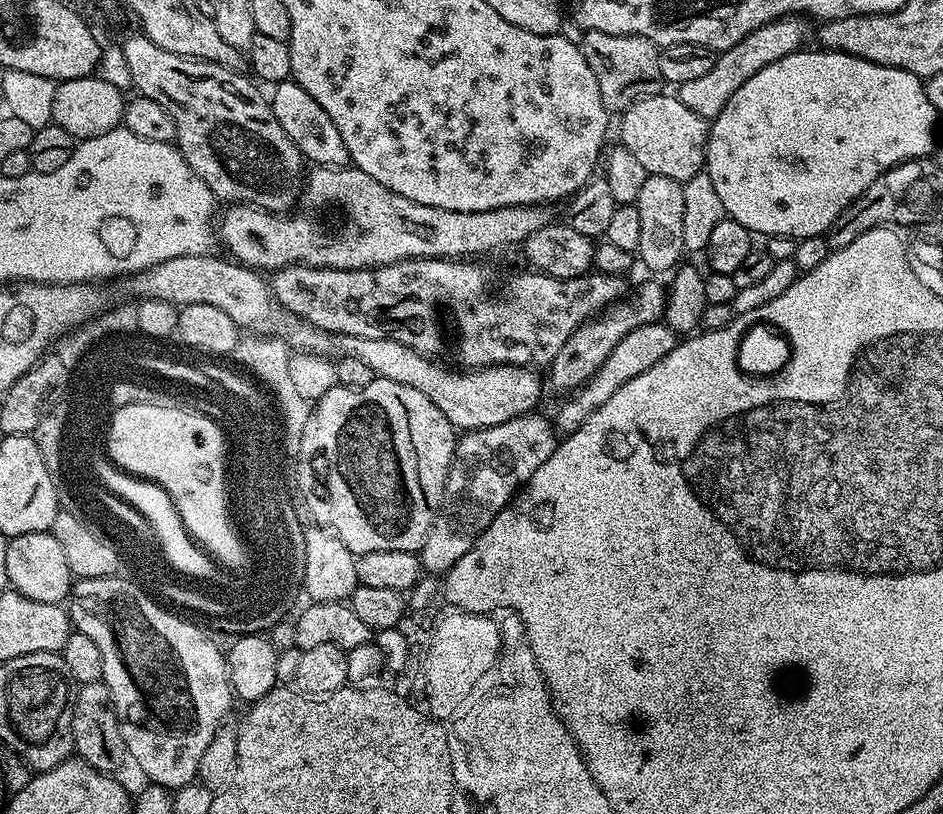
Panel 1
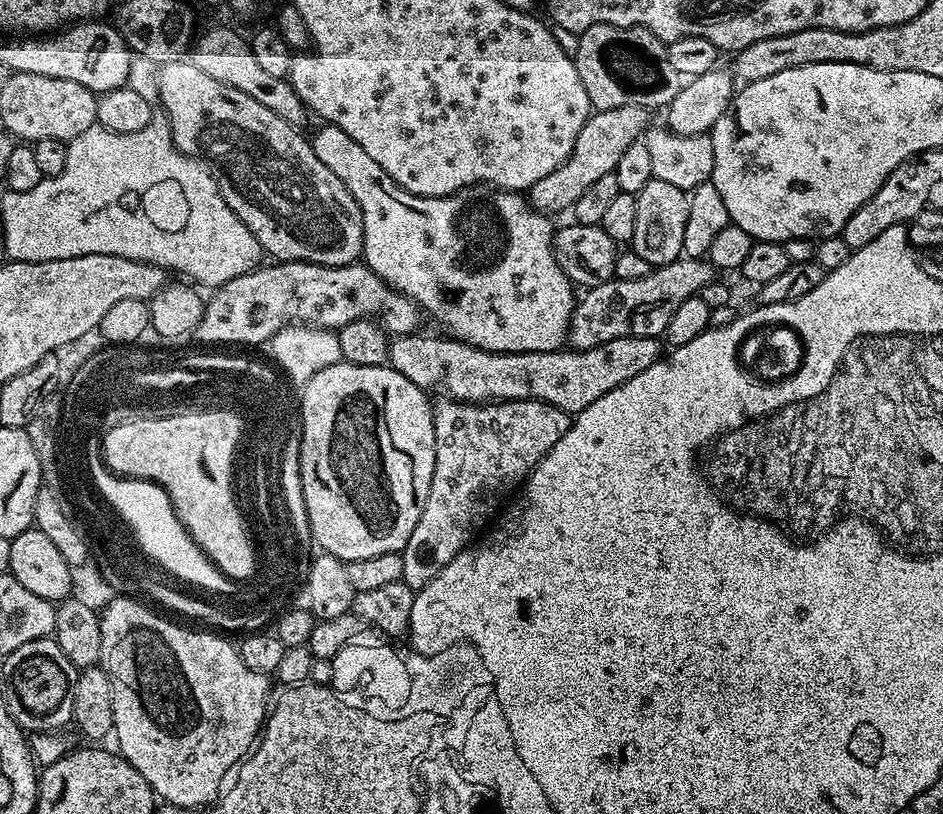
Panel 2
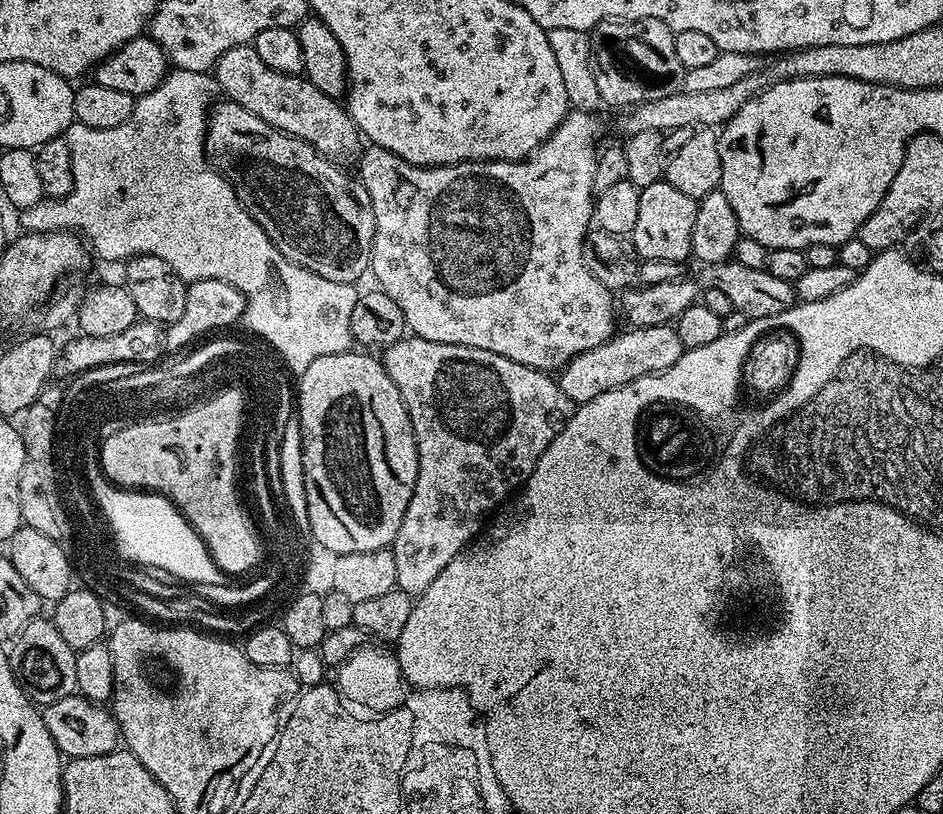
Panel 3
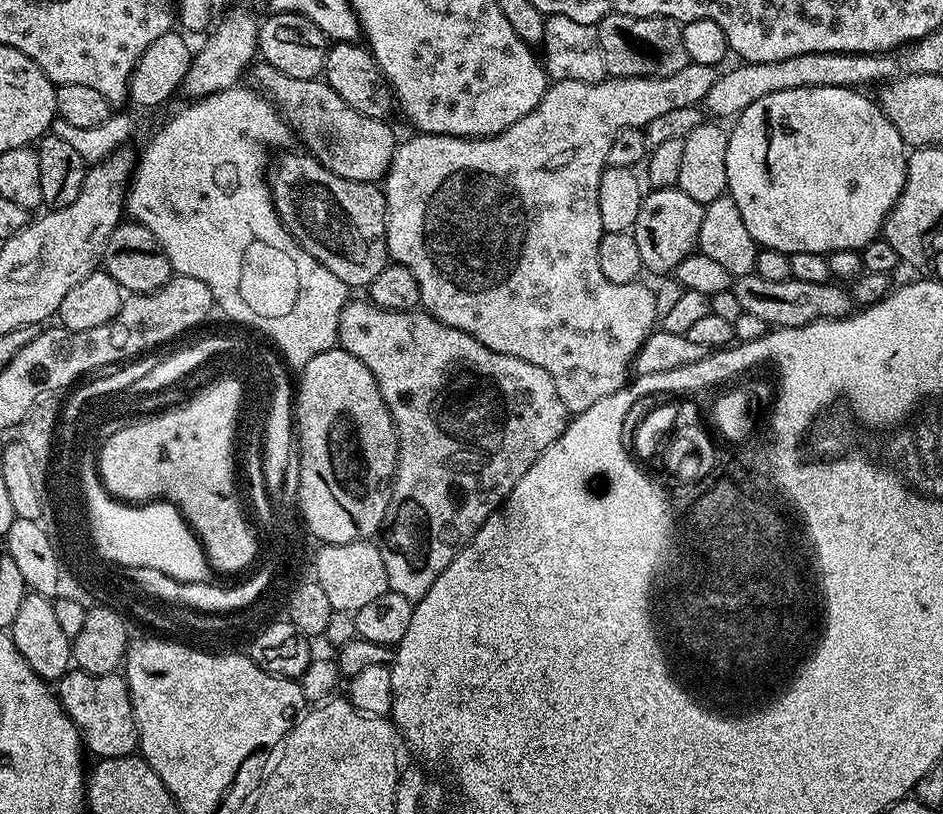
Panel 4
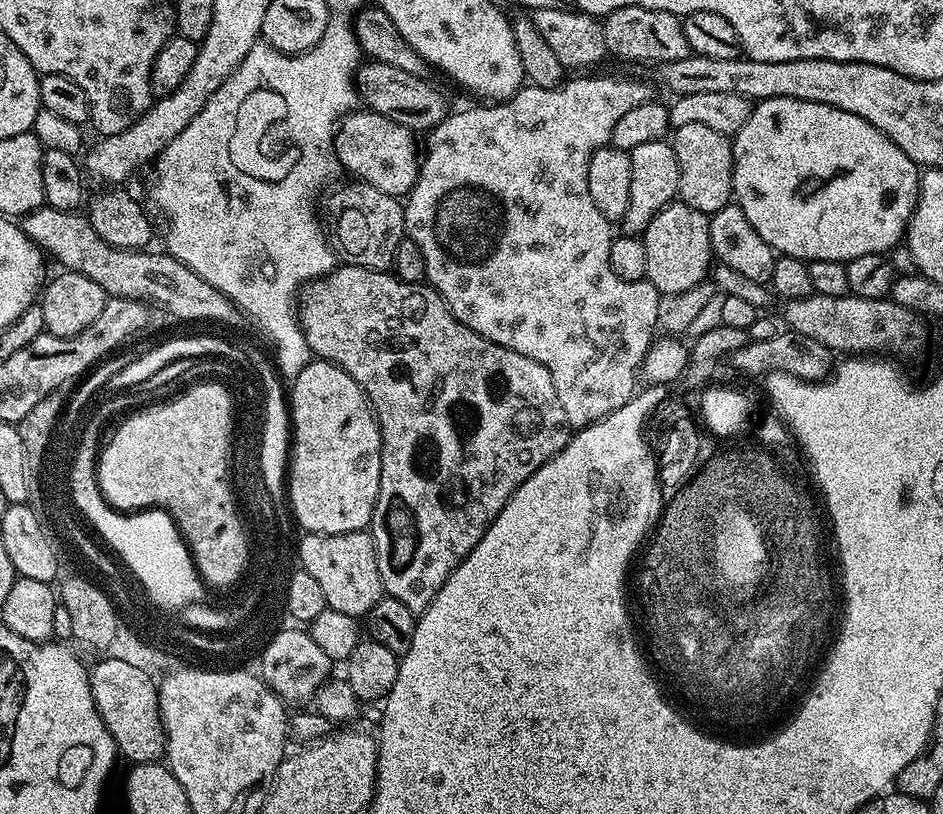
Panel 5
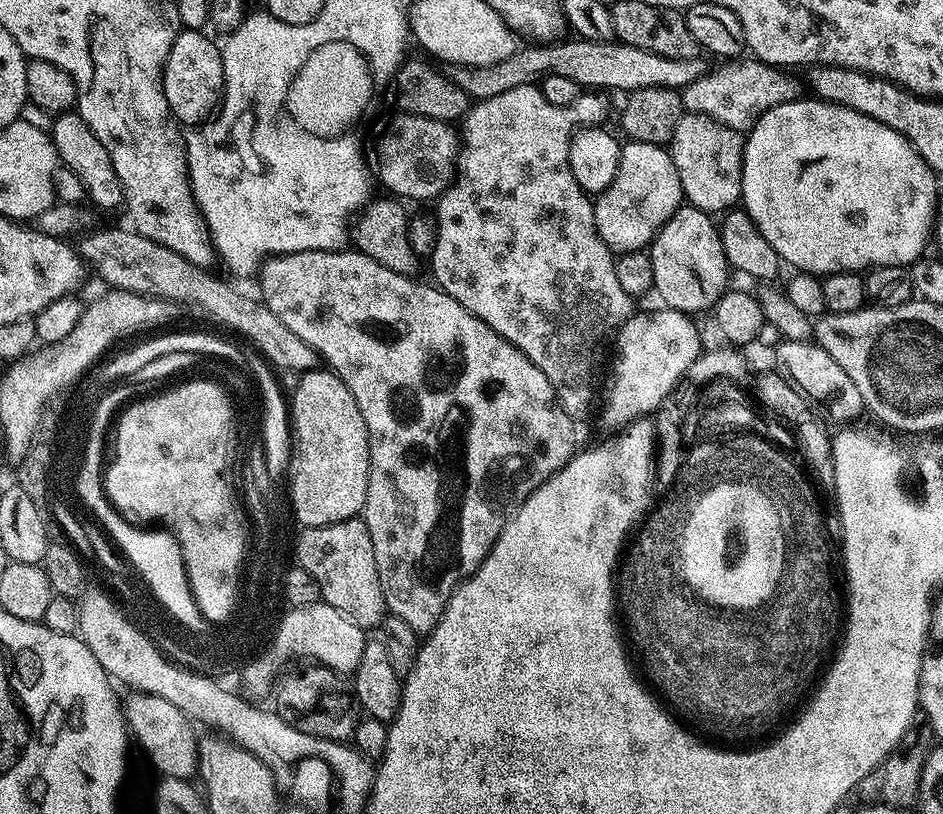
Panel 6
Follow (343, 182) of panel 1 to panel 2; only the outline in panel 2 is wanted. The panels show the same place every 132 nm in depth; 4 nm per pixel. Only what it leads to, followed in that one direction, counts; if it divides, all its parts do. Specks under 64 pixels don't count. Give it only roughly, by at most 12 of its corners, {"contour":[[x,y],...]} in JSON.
{"contour":[[649,109],[593,111],[574,150],[527,189],[545,214],[571,209],[645,135]]}

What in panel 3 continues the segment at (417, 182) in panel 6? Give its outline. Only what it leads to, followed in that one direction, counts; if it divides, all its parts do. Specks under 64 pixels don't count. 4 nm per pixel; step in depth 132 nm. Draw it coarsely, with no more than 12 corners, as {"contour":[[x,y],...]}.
{"contour":[[254,46],[216,60],[219,91],[329,160],[361,155],[337,97],[266,66]]}

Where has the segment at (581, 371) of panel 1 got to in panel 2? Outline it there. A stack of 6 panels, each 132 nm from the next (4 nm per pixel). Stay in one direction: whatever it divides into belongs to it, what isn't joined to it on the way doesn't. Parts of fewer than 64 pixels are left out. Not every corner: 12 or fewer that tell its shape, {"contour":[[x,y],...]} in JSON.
{"contour":[[681,258],[587,289],[567,343],[663,337],[714,269]]}

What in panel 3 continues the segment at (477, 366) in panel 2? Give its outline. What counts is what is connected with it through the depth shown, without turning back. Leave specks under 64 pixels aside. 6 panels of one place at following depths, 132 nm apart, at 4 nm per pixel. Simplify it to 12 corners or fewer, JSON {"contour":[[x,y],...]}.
{"contour":[[671,323],[617,331],[559,369],[573,405],[670,370]]}

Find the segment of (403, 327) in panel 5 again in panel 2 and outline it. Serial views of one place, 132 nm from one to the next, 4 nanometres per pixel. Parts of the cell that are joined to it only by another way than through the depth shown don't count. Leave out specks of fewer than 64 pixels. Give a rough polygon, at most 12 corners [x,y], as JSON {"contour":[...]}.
{"contour":[[432,410],[434,478],[402,553],[425,588],[527,481],[569,413]]}

